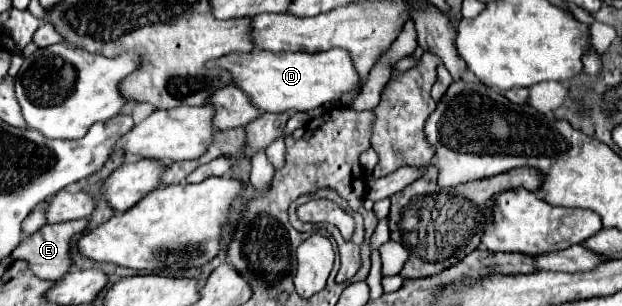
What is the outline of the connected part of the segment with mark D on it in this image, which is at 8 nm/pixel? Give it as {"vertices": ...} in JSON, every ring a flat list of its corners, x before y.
{"vertices":[[331,48,327,52,233,52,211,66,221,66,233,74,233,84,251,96,251,102,263,112,299,112,313,110,327,102,339,100,351,90,361,90,361,78,347,50]]}

